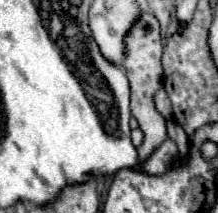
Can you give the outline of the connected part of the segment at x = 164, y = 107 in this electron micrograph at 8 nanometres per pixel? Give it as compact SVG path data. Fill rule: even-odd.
M162 88L155 93L155 105L157 105L157 111L165 117L165 119L171 119L173 116L171 101Z

